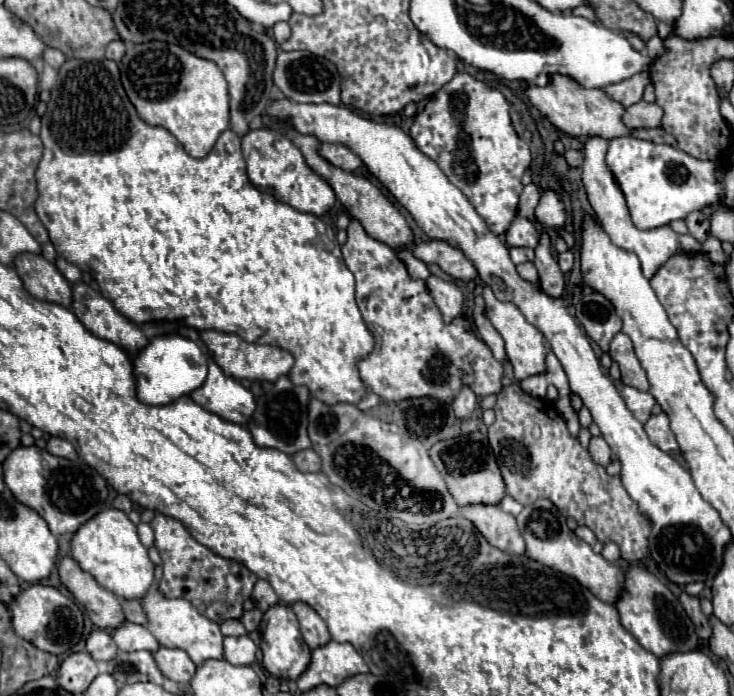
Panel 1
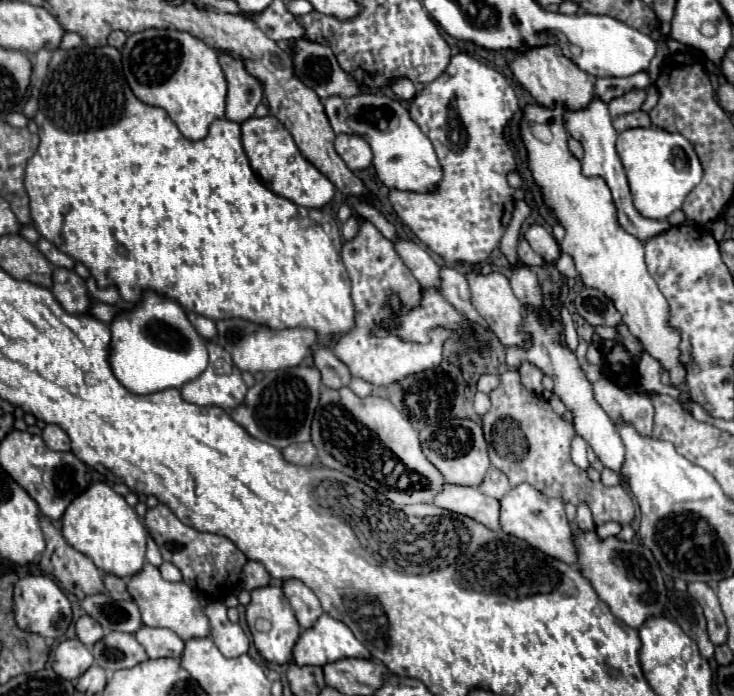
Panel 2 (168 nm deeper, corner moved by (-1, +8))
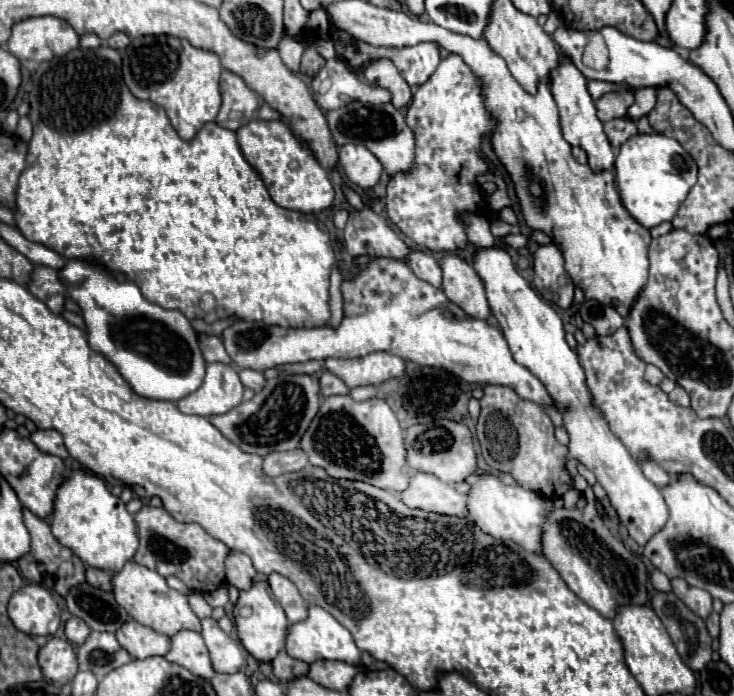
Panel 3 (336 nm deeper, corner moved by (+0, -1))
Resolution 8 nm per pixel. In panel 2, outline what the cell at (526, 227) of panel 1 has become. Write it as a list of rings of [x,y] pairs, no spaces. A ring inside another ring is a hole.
[[[530,225],[524,233],[524,239],[530,243],[530,247],[542,255],[546,261],[552,261],[552,259],[558,259],[560,255],[560,249],[558,249],[558,243],[556,239],[552,237],[552,233],[548,233],[542,225]]]

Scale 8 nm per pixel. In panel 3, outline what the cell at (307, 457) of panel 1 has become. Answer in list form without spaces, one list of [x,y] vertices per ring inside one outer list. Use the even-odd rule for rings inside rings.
[[[295,448],[291,452],[271,452],[271,456],[263,458],[263,472],[267,476],[279,476],[285,472],[295,472],[305,468],[307,456],[301,448]]]

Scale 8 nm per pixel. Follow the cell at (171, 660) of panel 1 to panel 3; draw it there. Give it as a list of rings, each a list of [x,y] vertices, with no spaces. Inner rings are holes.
[[[127,620],[115,632],[119,644],[133,656],[133,658],[147,658],[147,656],[165,656],[169,648],[169,638],[135,622]]]

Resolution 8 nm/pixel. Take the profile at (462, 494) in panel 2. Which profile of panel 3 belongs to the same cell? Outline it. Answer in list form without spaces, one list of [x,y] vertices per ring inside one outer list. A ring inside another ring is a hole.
[[[415,472],[409,476],[409,486],[397,494],[403,504],[409,508],[419,508],[437,514],[449,516],[467,516],[467,496],[453,490],[449,484],[439,478],[423,472]]]

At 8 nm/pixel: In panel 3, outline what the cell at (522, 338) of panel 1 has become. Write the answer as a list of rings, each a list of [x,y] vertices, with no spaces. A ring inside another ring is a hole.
[[[443,254],[437,264],[443,272],[443,292],[445,296],[459,304],[469,316],[479,316],[479,320],[487,320],[491,308],[485,298],[483,282],[471,264],[467,264],[457,254]]]

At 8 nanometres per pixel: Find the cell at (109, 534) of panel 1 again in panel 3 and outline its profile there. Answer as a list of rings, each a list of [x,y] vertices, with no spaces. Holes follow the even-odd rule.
[[[73,470],[71,476],[59,484],[53,502],[51,532],[85,564],[109,572],[123,568],[123,564],[133,558],[139,546],[139,538],[135,536],[135,520],[127,512],[123,500],[113,496],[99,476],[85,470]]]

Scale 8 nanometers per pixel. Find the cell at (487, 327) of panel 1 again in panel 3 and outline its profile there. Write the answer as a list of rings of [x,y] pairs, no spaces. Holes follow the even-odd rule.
[[[409,250],[405,260],[407,260],[407,266],[415,272],[415,276],[419,276],[421,280],[441,288],[439,264],[437,264],[437,260],[431,254],[427,254],[423,250]]]

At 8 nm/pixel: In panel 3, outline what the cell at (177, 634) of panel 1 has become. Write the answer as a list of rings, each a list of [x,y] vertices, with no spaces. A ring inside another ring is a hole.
[[[129,560],[121,570],[111,572],[111,586],[113,586],[111,592],[115,596],[115,602],[121,608],[125,608],[125,612],[133,620],[139,620],[141,624],[145,624],[165,636],[173,636],[175,632],[179,632],[179,628],[191,628],[191,630],[199,632],[201,622],[189,608],[187,596],[169,588],[167,580],[163,576],[159,576],[155,570],[149,570],[147,566],[141,566],[137,562]]]

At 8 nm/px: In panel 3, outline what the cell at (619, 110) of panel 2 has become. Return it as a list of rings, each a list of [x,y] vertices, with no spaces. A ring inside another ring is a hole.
[[[621,90],[621,92],[607,92],[599,100],[595,100],[597,106],[597,118],[601,122],[621,118],[627,114],[627,108],[635,102],[635,96],[631,90]]]

